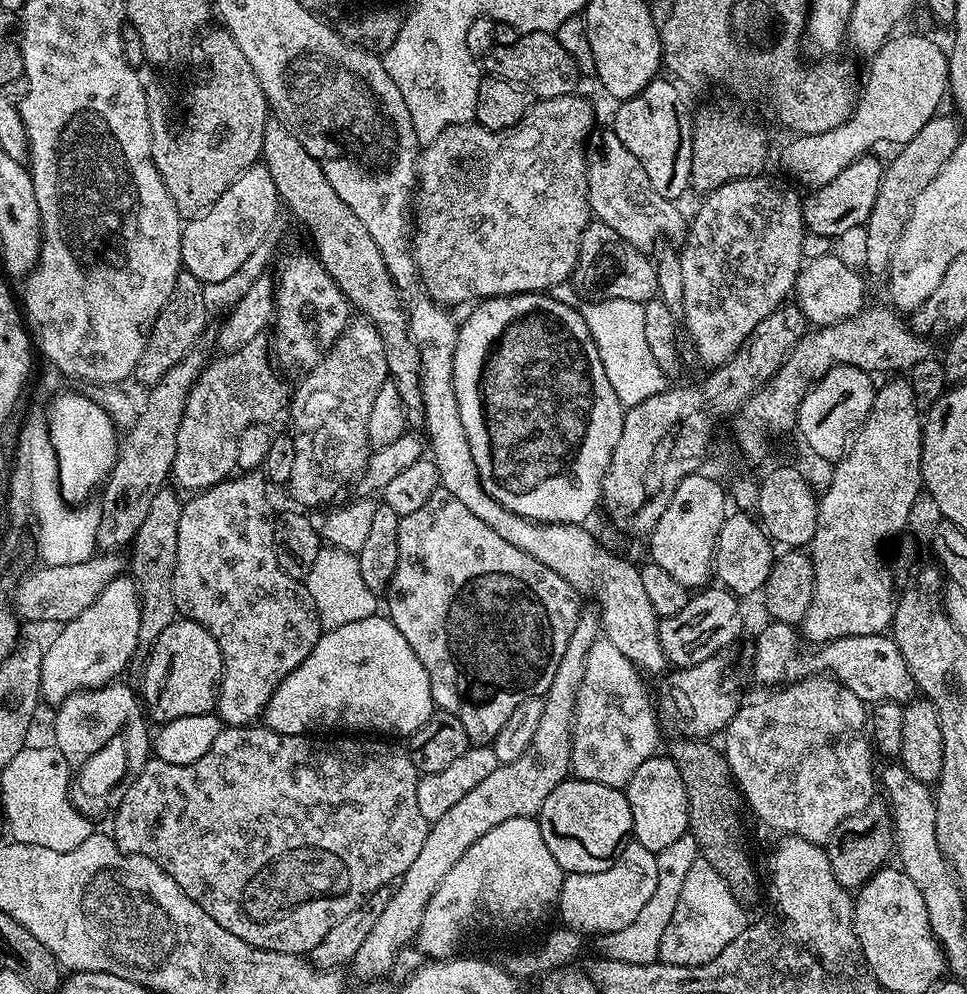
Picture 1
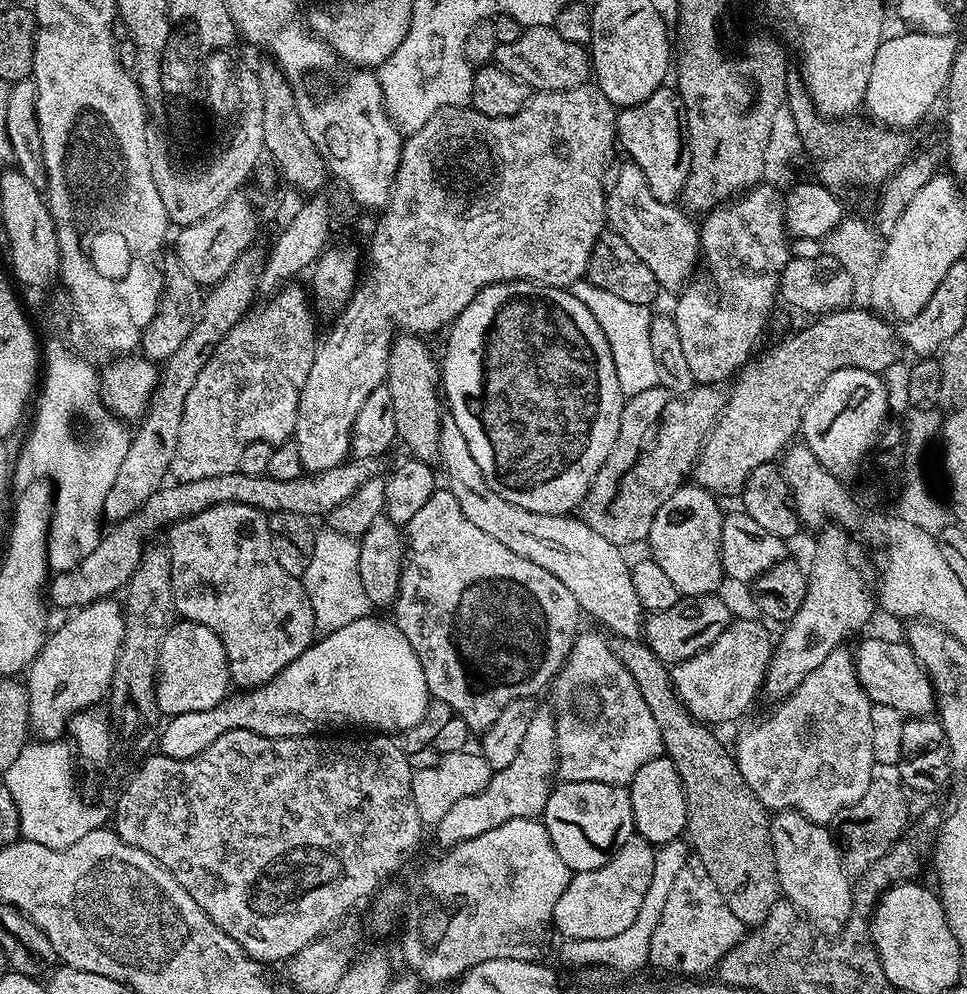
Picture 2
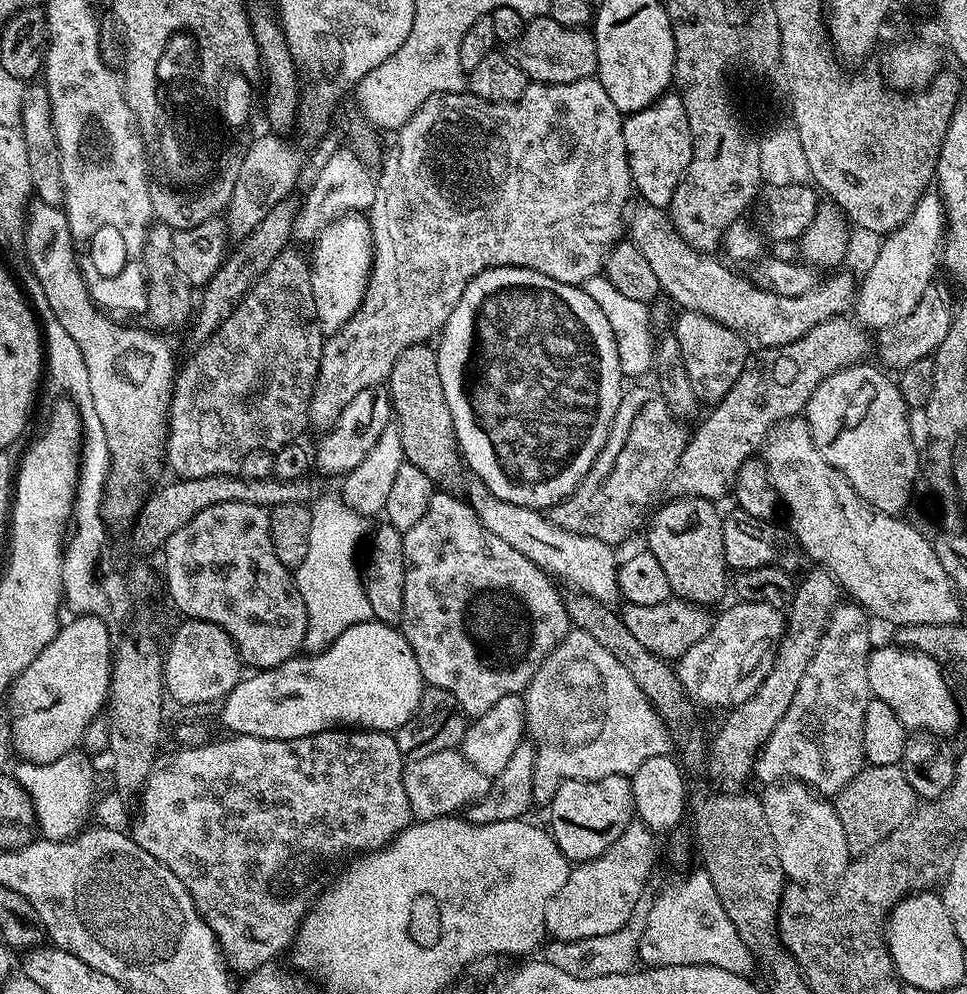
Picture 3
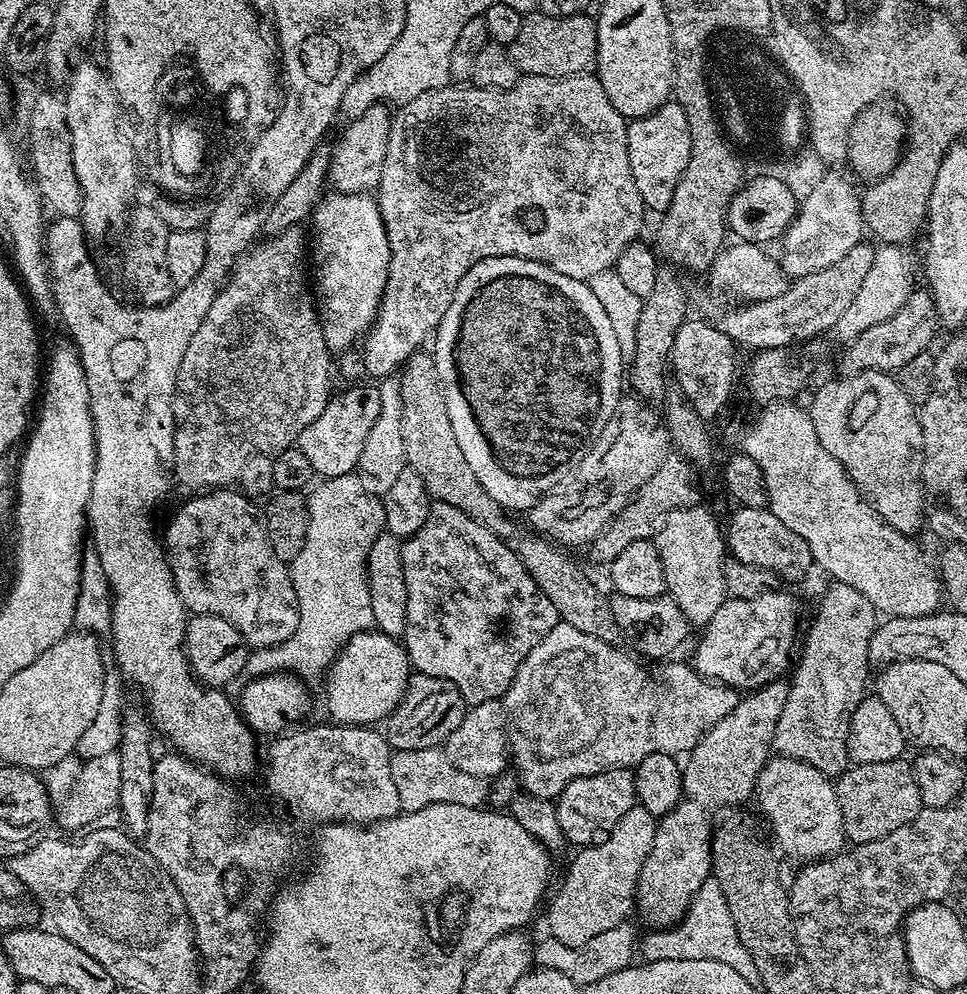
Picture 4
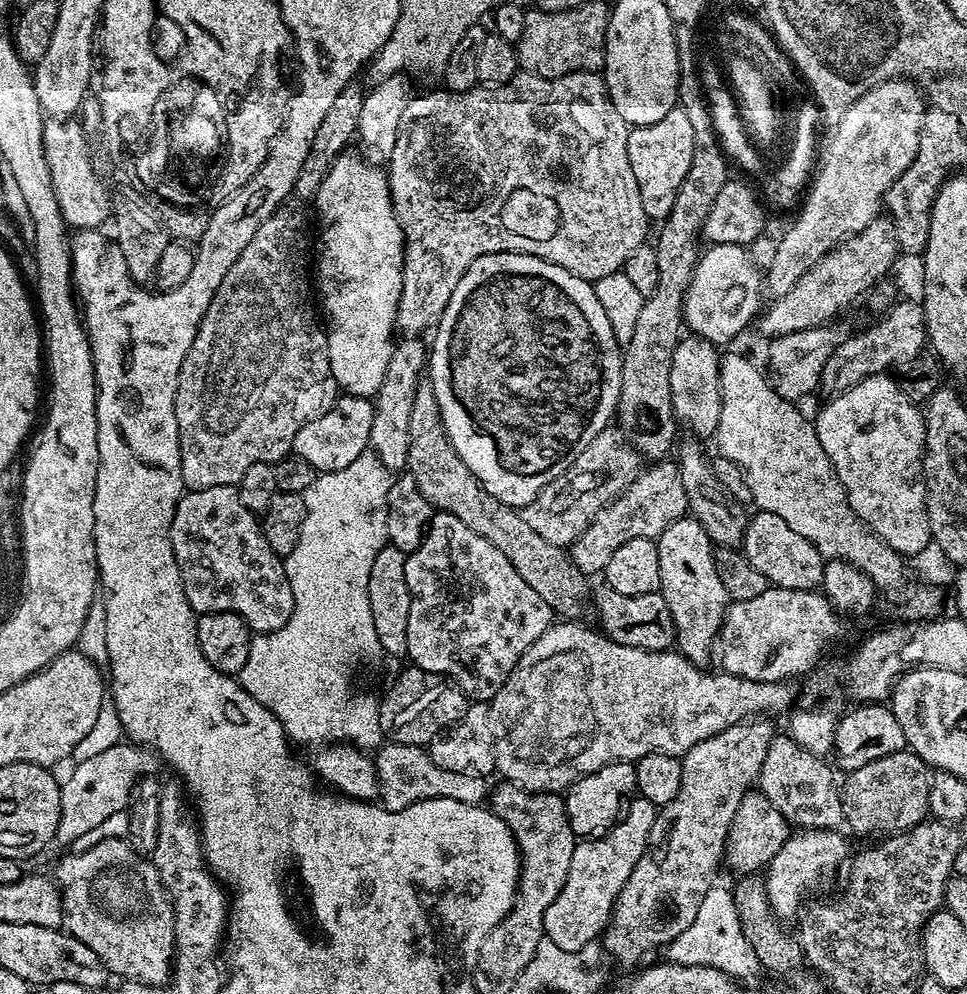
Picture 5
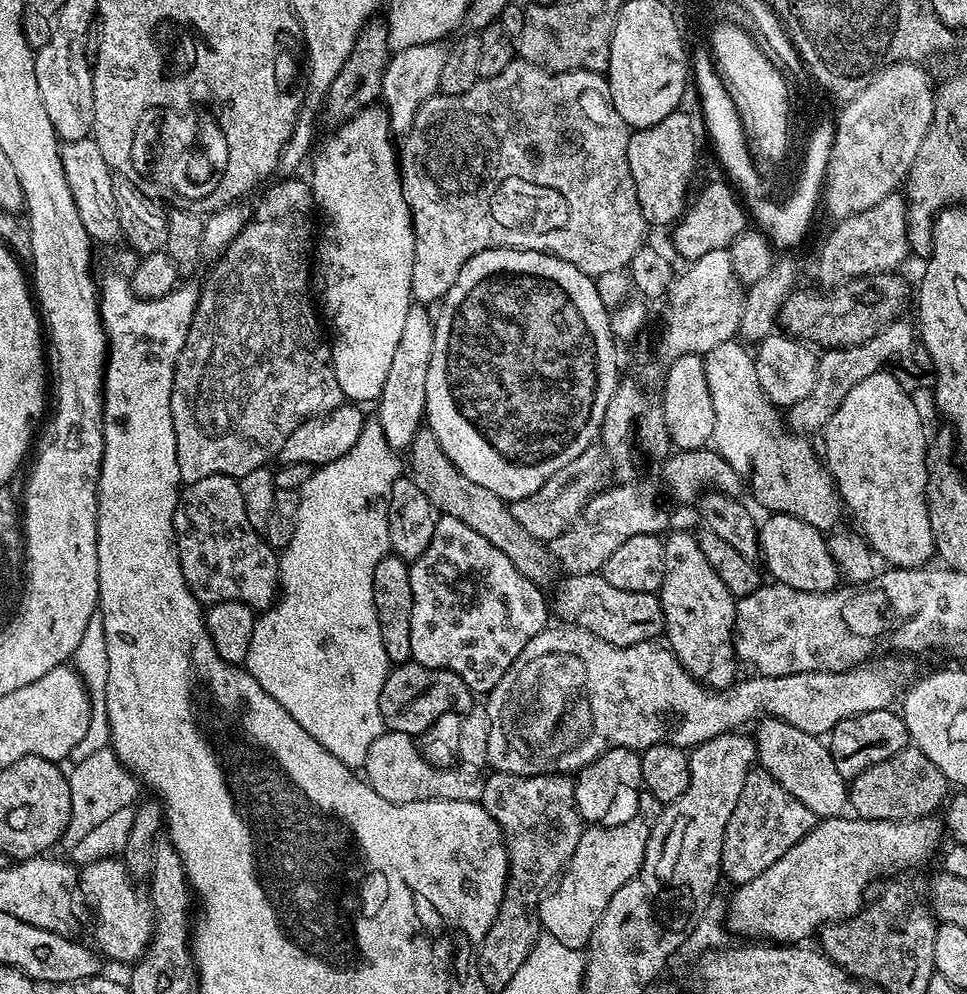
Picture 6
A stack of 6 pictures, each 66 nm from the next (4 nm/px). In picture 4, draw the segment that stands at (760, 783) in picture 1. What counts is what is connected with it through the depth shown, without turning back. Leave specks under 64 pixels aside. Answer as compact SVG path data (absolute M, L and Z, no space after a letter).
M837 582L829 585L816 608L816 621L808 628L804 649L801 652L799 649L796 677L791 677L786 706L782 706L782 718L778 718L772 746L779 755L806 762L823 776L835 778L850 767L850 718L854 718L858 702L864 700L864 687L870 684L868 647L878 613L870 598L858 594L854 586Z

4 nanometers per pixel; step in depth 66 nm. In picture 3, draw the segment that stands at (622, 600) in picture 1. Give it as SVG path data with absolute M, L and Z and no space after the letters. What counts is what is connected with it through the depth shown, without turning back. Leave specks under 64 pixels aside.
M472 478L469 481L466 493L468 505L472 507L482 526L490 530L490 534L498 534L498 538L502 538L506 546L514 546L518 554L526 554L530 562L555 577L561 576L566 583L576 587L573 589L585 596L593 596L598 602L609 606L615 605L616 599L621 599L620 579L616 573L618 556L612 553L615 552L613 545L598 538L562 530L562 526L554 523L543 511L506 502L494 495L480 480Z

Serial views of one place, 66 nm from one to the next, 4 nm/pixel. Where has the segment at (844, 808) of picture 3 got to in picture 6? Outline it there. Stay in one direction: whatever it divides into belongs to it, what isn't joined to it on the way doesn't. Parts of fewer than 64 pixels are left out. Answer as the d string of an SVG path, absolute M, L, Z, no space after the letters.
M909 746L898 750L894 758L886 758L886 762L878 762L878 766L870 766L870 770L855 776L850 782L848 802L851 811L862 820L917 820L941 811L948 788L950 782L942 770L922 750Z

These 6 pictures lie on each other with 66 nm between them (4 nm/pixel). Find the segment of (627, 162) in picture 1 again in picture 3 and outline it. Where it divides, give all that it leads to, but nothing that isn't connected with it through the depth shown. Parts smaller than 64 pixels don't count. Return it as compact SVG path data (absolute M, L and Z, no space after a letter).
M643 202L637 203L637 205L636 209L633 207L627 213L626 232L627 235L632 235L629 236L631 243L636 244L638 250L642 250L642 258L646 258L647 264L653 268L663 295L665 297L668 295L667 299L673 305L675 305L674 303L681 304L679 306L681 309L689 312L701 312L722 322L722 326L726 326L730 330L739 332L753 341L756 339L755 343L761 348L773 348L794 342L798 338L802 338L802 334L806 334L811 328L818 326L818 322L826 322L835 316L843 316L853 307L858 284L855 279L852 281L852 276L848 272L837 271L832 274L837 274L837 276L832 276L829 280L821 279L806 294L798 294L794 298L779 296L776 292L769 292L755 283L747 284L742 277L735 276L727 268L729 265L723 259L715 260L717 258L715 255L691 248L676 232L669 213L665 209L655 208Z

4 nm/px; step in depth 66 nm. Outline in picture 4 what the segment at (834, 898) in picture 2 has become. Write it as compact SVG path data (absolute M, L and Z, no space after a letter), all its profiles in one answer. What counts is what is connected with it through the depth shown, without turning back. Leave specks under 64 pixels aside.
M773 755L758 774L755 803L760 803L776 840L780 843L779 851L793 856L799 862L819 862L825 858L832 858L845 847L846 837L842 822L842 806L838 806L836 785L829 777L823 776L817 768L801 760L791 760L788 756Z

